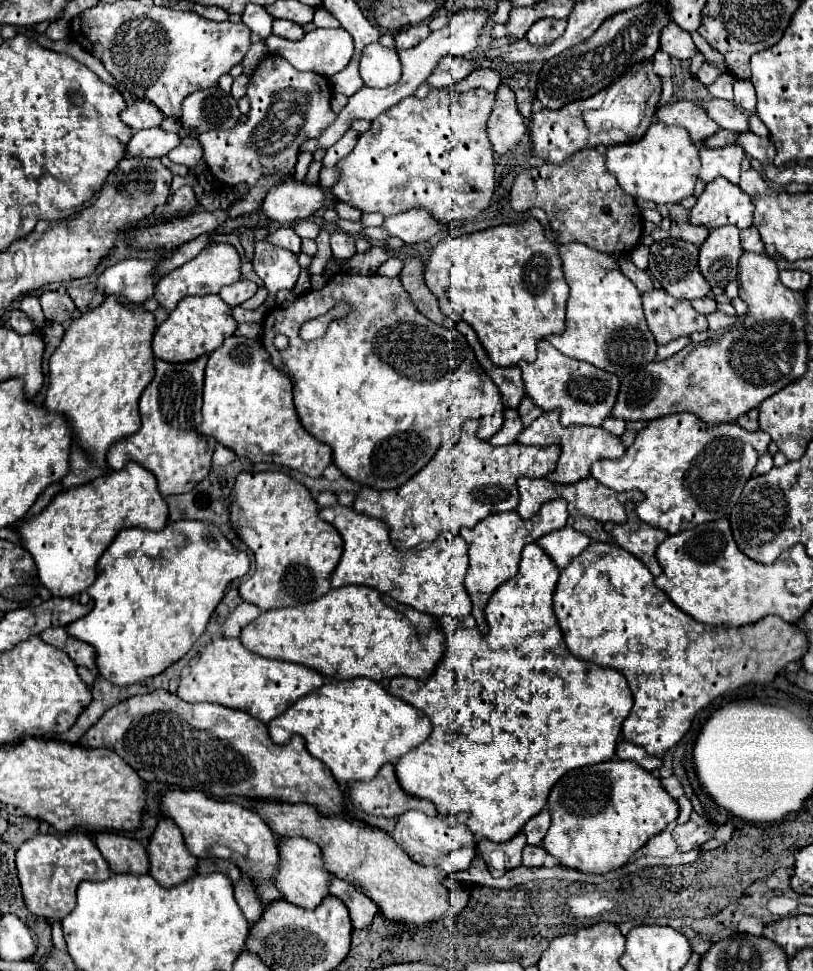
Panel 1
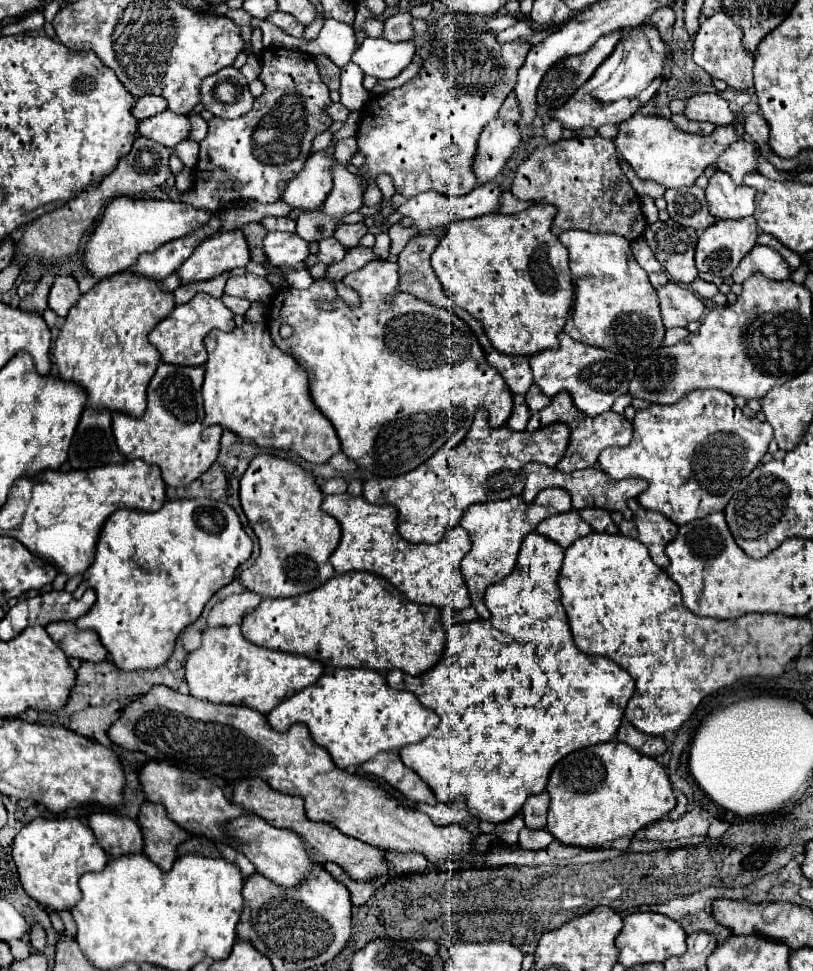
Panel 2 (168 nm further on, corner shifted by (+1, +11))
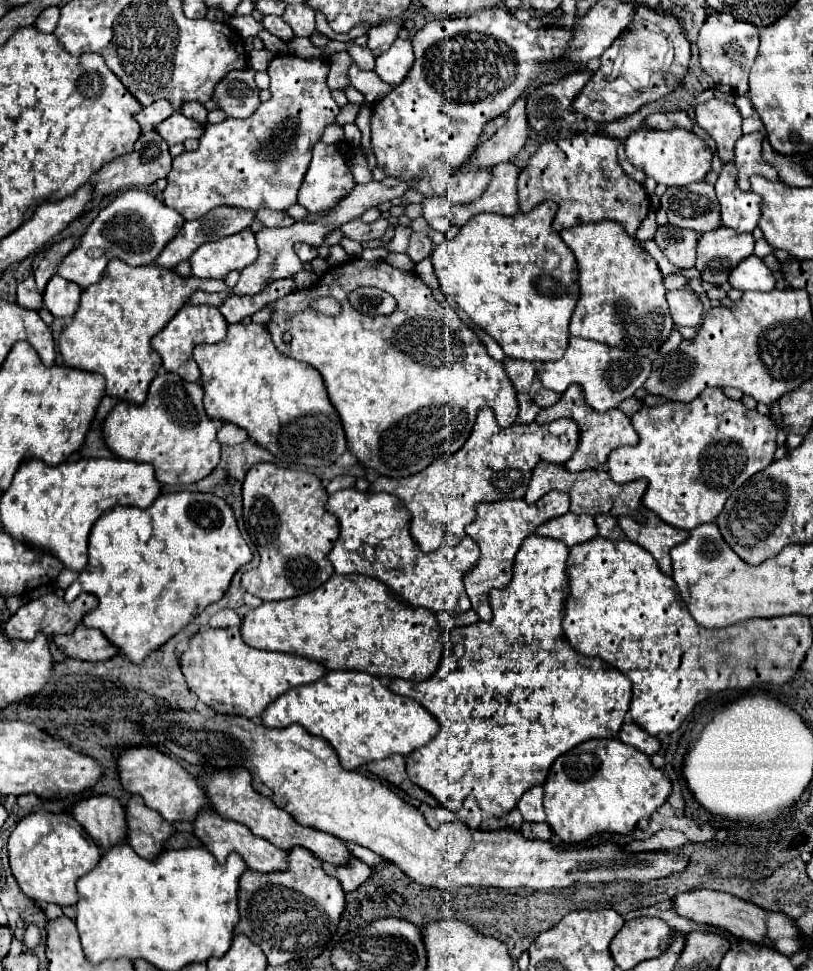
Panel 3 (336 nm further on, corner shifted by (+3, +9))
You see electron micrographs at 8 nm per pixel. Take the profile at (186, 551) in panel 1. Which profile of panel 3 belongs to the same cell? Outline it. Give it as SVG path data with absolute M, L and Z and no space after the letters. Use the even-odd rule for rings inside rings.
M193 491L165 493L147 509L113 507L95 521L89 537L89 563L65 591L65 599L73 601L83 591L95 595L99 605L83 617L83 625L99 629L123 655L133 663L141 663L151 651L159 649L201 615L205 607L217 603L225 595L235 571L249 561L251 549L241 537L233 509L221 497Z

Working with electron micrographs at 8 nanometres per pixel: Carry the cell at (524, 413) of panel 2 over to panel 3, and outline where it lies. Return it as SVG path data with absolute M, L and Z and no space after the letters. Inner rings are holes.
M527 393L519 395L517 399L519 399L519 417L517 417L517 421L519 423L533 423L541 407L533 405L533 399Z

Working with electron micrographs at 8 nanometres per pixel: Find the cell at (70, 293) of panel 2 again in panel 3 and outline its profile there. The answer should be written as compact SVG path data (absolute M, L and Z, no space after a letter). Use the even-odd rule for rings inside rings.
M53 275L43 291L45 307L55 317L63 317L63 319L71 317L77 311L79 295L81 295L81 287L59 277L59 275Z

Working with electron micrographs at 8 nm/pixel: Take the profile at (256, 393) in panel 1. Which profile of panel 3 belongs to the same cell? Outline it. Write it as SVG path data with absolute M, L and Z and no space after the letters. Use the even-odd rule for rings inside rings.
M257 323L229 325L227 337L223 341L213 345L197 345L193 357L201 369L201 383L205 391L203 405L211 419L221 419L239 425L249 433L249 437L257 445L265 447L285 463L325 467L325 465L333 465L347 451L345 431L339 413L333 409L333 403L325 393L325 383L321 381L321 373L317 373L317 369L313 369L311 365L293 361L283 353L279 353L265 325L257 325Z

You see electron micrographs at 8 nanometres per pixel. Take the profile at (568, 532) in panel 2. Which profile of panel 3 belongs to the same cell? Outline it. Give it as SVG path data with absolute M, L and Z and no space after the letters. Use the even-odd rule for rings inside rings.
M565 513L561 517L555 517L535 531L541 537L551 537L559 539L565 545L573 547L577 543L585 543L593 537L597 537L597 525L591 515L575 515L575 513Z

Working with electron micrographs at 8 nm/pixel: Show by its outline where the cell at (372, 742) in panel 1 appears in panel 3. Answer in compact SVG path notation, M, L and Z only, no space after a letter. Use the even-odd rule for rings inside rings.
M329 671L321 681L291 689L261 715L265 727L299 723L307 733L323 737L337 751L345 769L357 769L389 755L409 755L439 733L439 721L417 701L391 693L377 677L361 671Z

